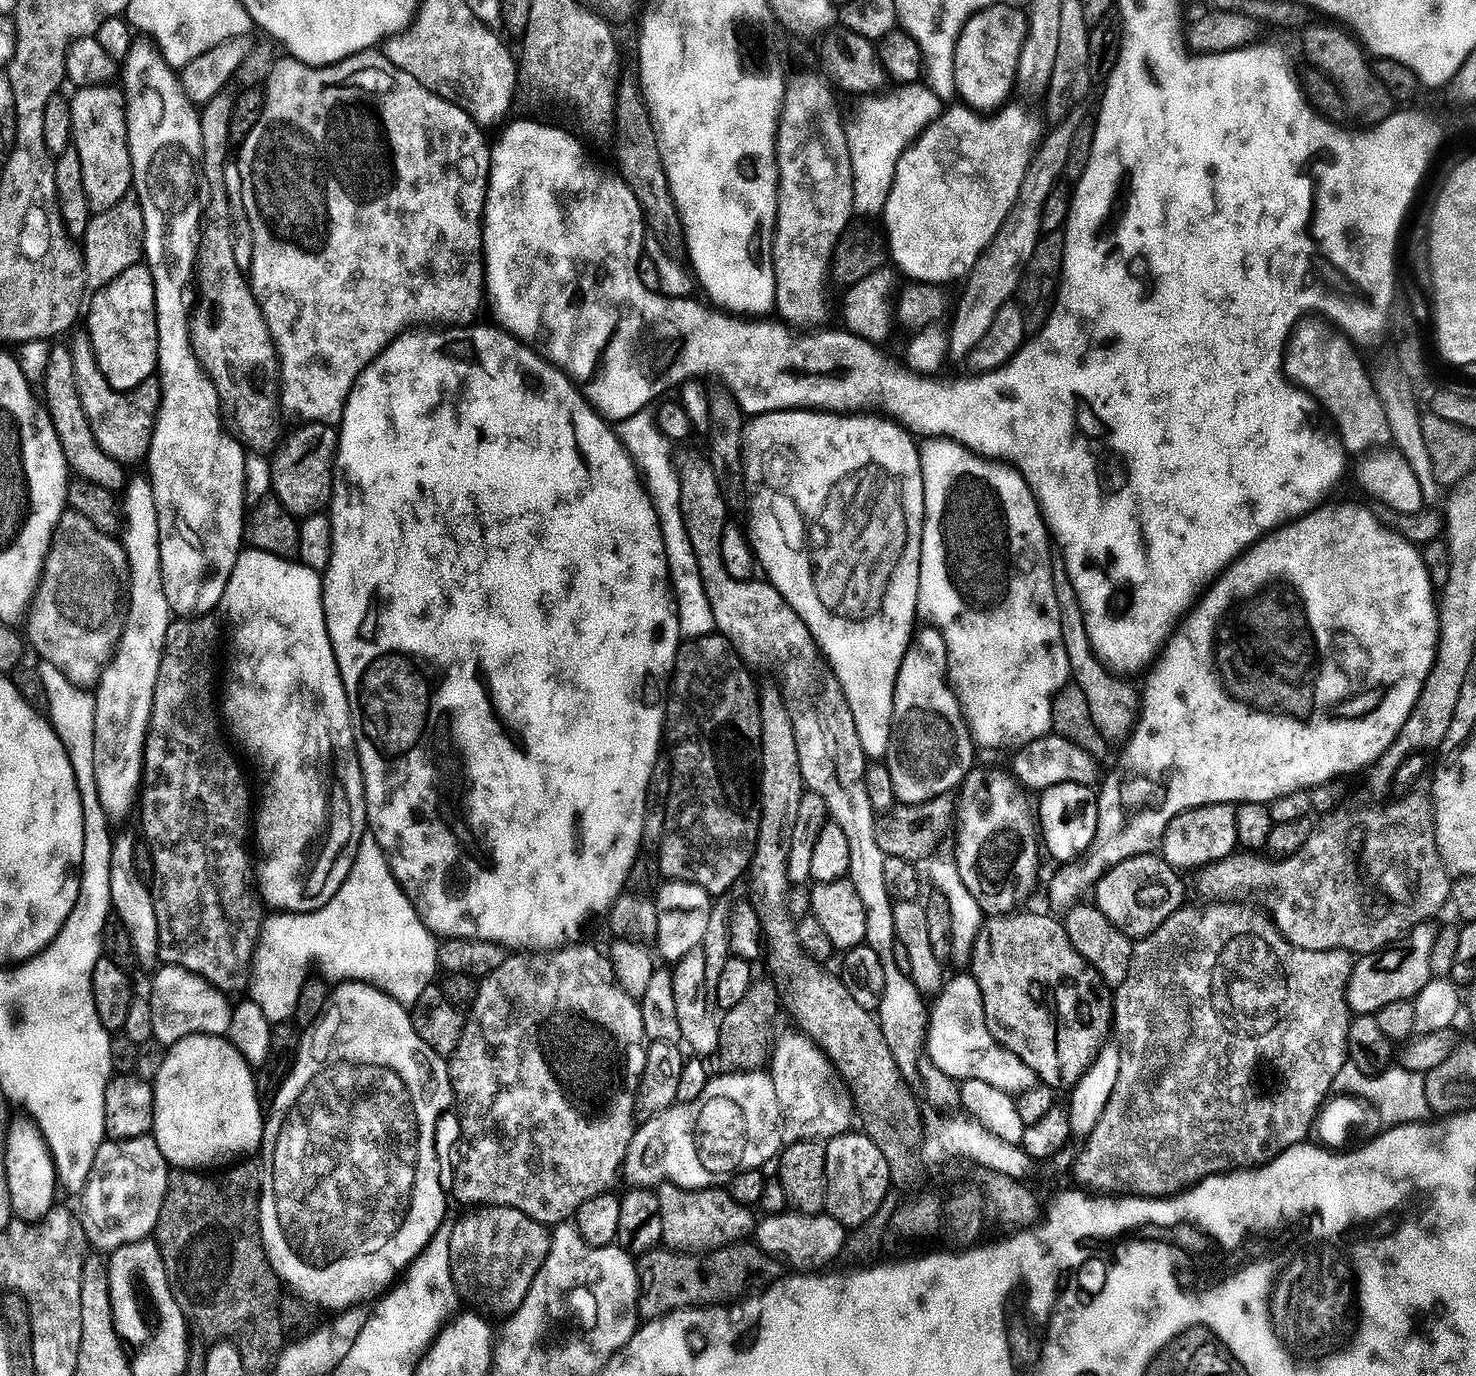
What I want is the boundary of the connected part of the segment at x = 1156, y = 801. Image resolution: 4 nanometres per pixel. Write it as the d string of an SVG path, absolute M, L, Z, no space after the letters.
M1137 775L1126 781L1120 792L1114 790L1100 794L1098 830L1095 840L1086 855L1068 865L1058 868L1050 884L1050 898L1056 904L1070 901L1075 903L1078 897L1087 891L1093 891L1099 881L1113 867L1132 859L1132 857L1151 853L1162 840L1167 827L1175 816L1166 812L1168 788L1164 781L1151 780Z

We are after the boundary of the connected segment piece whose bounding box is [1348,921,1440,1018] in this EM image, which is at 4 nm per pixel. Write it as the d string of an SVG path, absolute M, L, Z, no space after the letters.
M1433 921L1419 924L1391 949L1374 956L1363 956L1352 969L1348 983L1349 1011L1357 1017L1373 1017L1391 1006L1413 1001L1433 979L1430 958L1439 936Z

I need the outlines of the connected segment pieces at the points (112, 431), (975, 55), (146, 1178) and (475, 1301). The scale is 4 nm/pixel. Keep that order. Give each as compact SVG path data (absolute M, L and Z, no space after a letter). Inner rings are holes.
M77 351L73 355L72 365L80 402L84 407L85 415L88 416L88 425L92 427L92 437L101 451L117 464L143 465L152 448L152 441L156 439L156 420L159 417L161 403L159 379L147 380L145 384L138 386L132 392L123 394L114 392L105 385L100 371L96 369L95 359L87 351L84 352Z
M987 8L978 12L964 26L964 31L957 42L956 60L953 62L955 72L956 96L969 108L980 114L992 114L1003 108L1013 99L1019 74L1019 58L1023 44L1028 36L1028 16L1020 8Z
M128 1148L125 1152L110 1157L108 1162L103 1161L88 1182L87 1193L98 1198L110 1196L112 1201L108 1206L118 1216L114 1220L114 1226L104 1234L109 1253L119 1252L128 1245L139 1245L155 1233L164 1199L169 1192L170 1165L160 1152L153 1151L151 1155L152 1157L143 1156Z
M481 1207L473 1216L457 1219L453 1238L450 1241L449 1265L452 1267L452 1282L455 1295L464 1299L471 1311L489 1321L508 1322L513 1314L526 1302L535 1279L550 1254L553 1233L538 1221L517 1208Z

